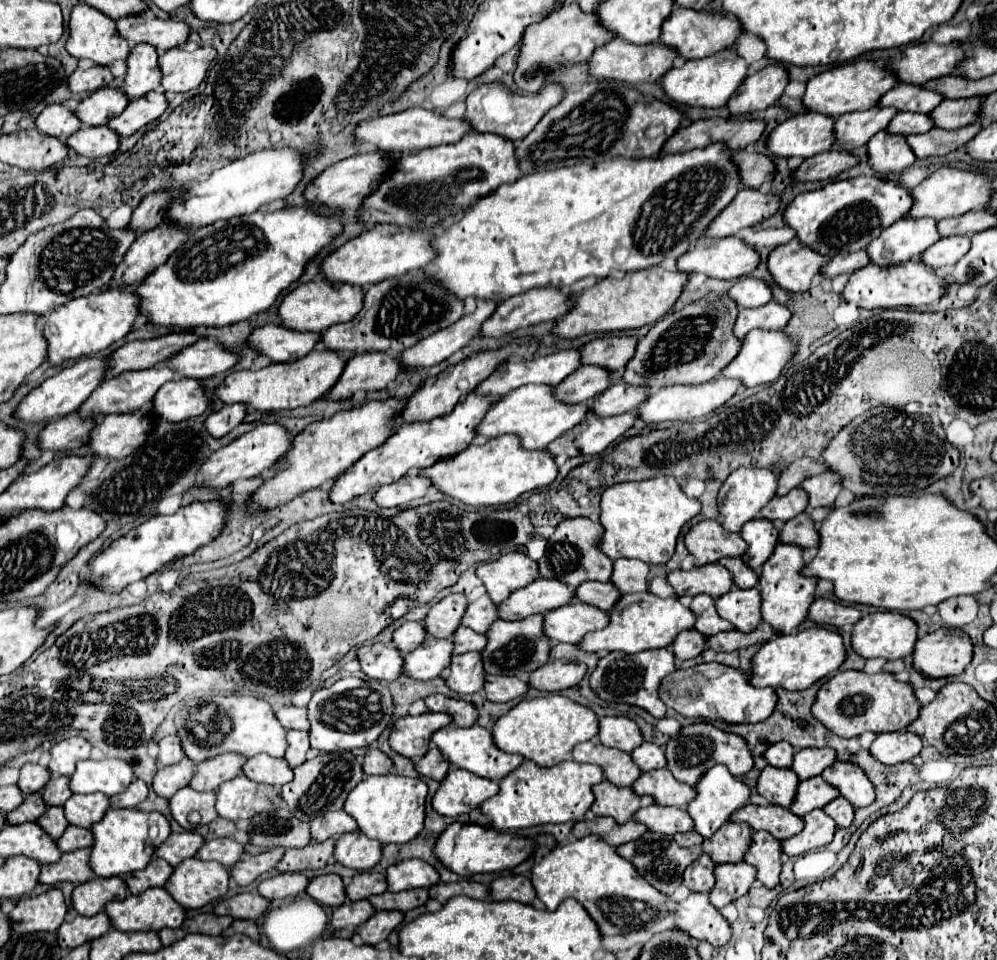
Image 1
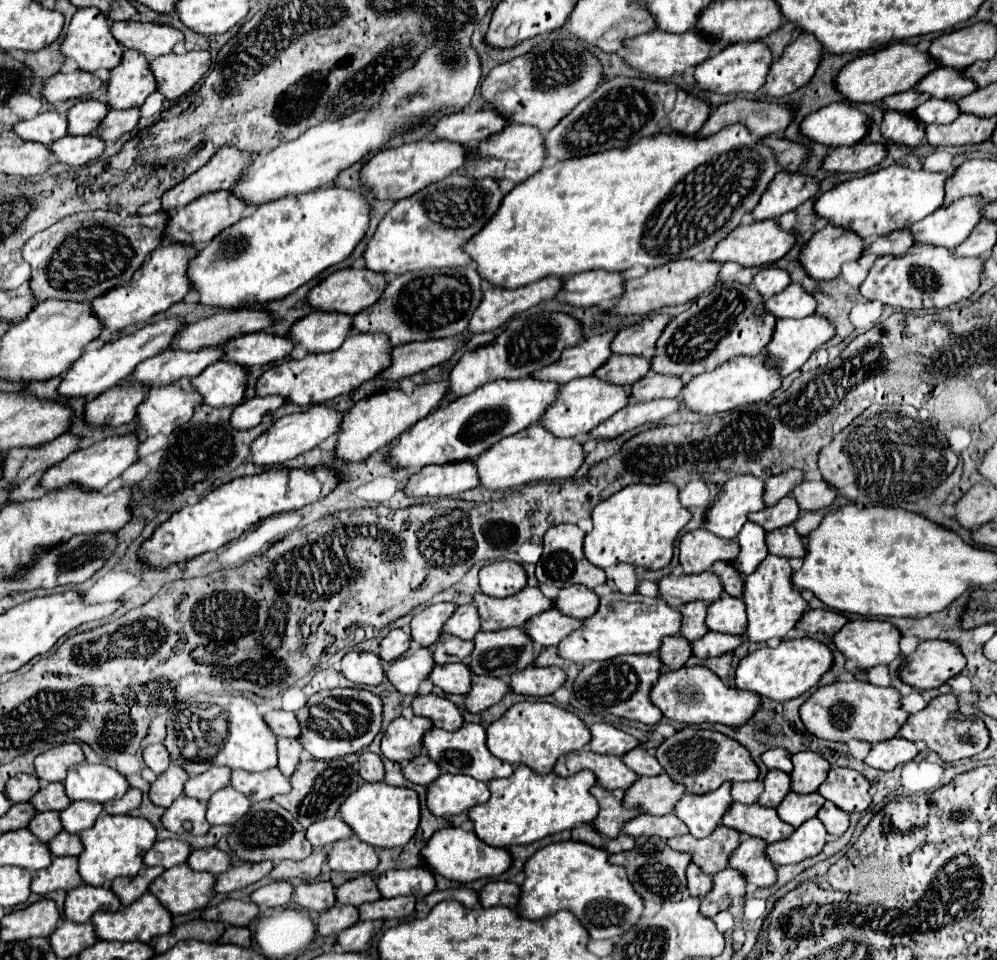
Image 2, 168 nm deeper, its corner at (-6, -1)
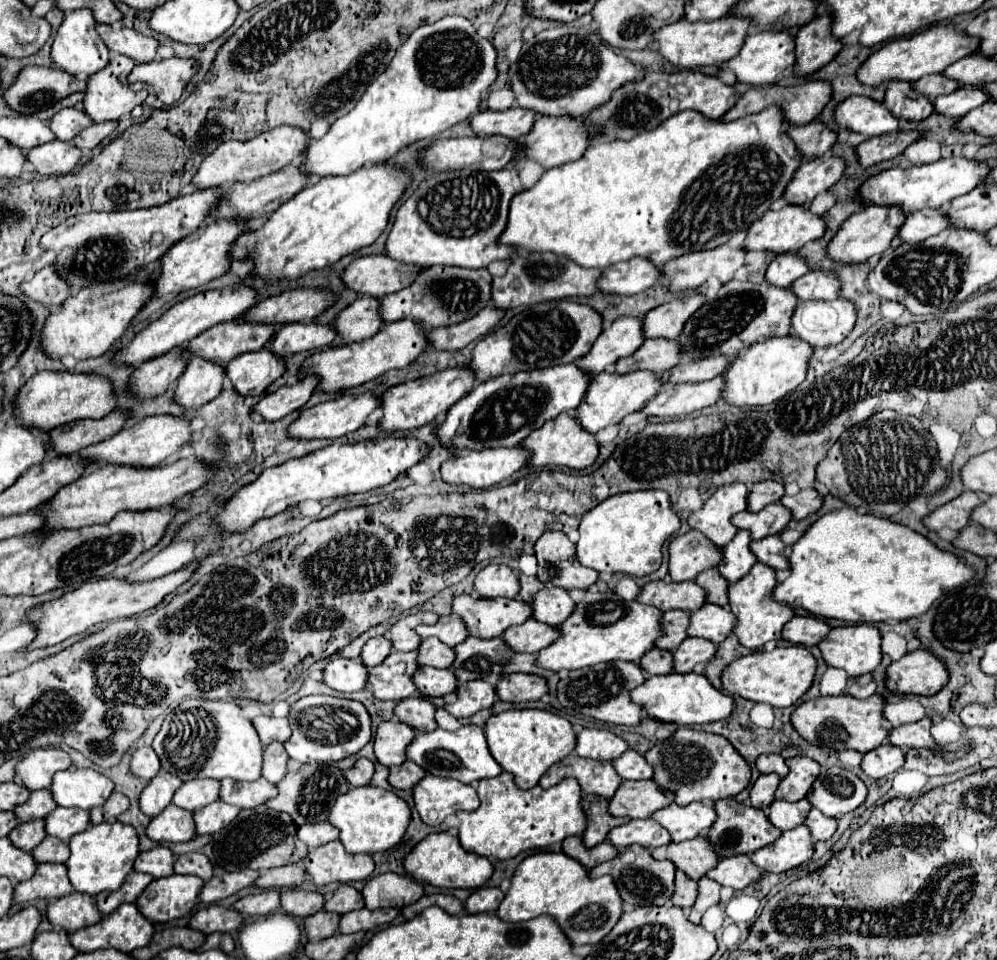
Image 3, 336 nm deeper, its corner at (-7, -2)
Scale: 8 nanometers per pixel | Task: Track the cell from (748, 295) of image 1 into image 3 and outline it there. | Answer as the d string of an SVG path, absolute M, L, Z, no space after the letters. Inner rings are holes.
M780 253L766 269L766 281L776 287L790 287L798 277L808 271L806 261L798 253Z

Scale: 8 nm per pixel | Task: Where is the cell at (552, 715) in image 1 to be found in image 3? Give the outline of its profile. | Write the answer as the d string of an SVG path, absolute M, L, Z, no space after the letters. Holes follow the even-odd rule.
M512 709L492 715L486 721L484 733L492 757L506 773L512 773L514 783L520 789L532 789L538 785L538 779L548 767L570 755L576 745L576 733L570 721L542 709Z

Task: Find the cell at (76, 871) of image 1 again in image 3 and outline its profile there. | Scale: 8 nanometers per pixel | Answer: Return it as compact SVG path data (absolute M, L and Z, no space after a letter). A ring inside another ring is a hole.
M40 863L34 877L22 881L14 889L14 903L26 903L36 897L58 899L72 893L72 885L66 875L66 865L60 863Z

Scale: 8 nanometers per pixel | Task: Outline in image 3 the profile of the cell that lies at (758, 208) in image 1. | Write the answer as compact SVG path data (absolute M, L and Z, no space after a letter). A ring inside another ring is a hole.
M822 155L812 161L804 161L786 187L784 197L792 205L806 205L818 193L830 189L844 175L844 169L844 159L834 155Z

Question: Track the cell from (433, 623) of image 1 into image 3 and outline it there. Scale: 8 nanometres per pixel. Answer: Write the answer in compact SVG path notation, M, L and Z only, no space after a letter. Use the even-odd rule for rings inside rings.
M418 611L414 615L402 617L398 623L390 627L390 643L396 651L416 651L420 645L420 637L416 635L416 627L422 625L434 625L438 621L436 613Z

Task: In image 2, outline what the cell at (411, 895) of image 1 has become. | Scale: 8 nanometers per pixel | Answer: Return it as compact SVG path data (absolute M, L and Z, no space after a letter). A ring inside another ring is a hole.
M397 896L397 898L379 898L377 902L361 904L361 920L377 918L405 918L415 912L415 896Z

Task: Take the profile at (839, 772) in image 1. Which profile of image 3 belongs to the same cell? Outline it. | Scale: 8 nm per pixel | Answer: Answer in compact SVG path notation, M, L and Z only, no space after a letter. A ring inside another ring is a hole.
M832 767L818 775L806 799L826 817L838 819L844 813L858 809L864 803L866 793L866 785L852 771Z

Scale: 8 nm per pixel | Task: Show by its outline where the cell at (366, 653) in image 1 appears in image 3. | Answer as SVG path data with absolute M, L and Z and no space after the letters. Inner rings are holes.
M336 657L324 667L324 683L340 693L354 693L366 687L368 669L358 659Z

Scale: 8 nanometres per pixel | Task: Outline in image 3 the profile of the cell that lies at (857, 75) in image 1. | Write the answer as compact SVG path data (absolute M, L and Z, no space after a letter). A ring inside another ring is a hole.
M948 23L948 25L930 25L928 29L916 33L908 39L890 41L880 51L872 53L868 57L868 61L860 67L858 79L864 85L870 85L870 87L878 87L884 81L892 81L892 79L914 83L924 75L942 73L954 61L958 61L966 55L972 55L978 49L978 45L980 45L978 37L970 37L964 31L956 31L952 23Z

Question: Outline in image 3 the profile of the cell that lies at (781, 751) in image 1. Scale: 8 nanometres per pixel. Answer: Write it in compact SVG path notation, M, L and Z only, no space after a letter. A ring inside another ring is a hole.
M760 755L756 759L756 769L764 775L766 773L776 773L778 777L784 777L788 773L788 767L786 767L784 759L778 757L778 755Z

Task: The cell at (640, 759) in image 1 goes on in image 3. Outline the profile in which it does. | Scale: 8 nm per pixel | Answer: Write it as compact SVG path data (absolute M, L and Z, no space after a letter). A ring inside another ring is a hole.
M628 749L626 753L622 753L622 757L616 759L616 771L622 779L626 781L638 781L638 779L652 779L652 767L646 763L646 759Z

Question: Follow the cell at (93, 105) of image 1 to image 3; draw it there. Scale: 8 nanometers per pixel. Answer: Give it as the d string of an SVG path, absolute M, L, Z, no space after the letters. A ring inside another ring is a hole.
M70 107L70 109L60 109L52 119L50 119L50 129L60 141L72 141L82 129L90 127L92 121L80 107Z

